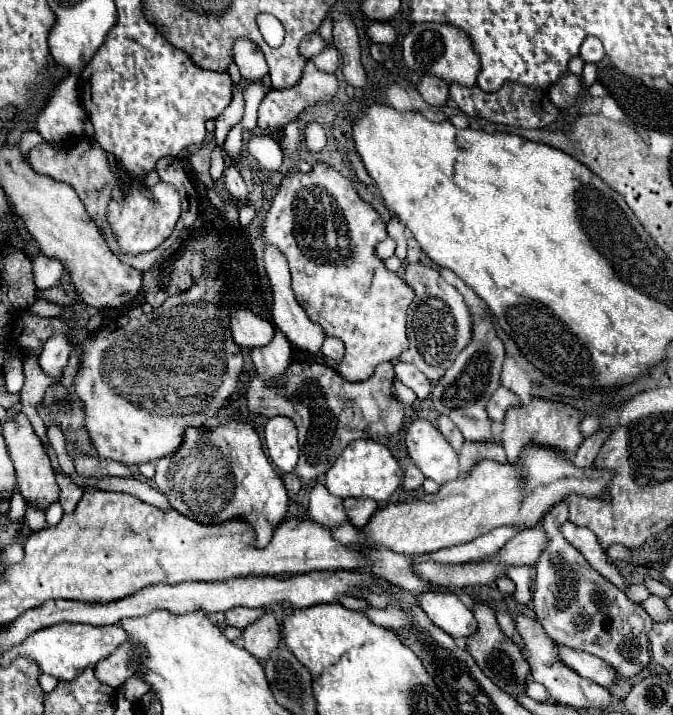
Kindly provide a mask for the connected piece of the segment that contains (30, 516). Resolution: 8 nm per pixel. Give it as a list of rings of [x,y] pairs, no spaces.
[[[29,505],[27,511],[25,511],[25,519],[23,519],[25,527],[29,531],[41,531],[47,523],[45,523],[45,511],[35,507],[35,505]]]

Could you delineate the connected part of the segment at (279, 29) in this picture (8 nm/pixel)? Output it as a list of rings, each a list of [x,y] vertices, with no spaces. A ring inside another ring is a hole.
[[[259,15],[257,27],[269,47],[283,43],[283,25],[273,15]]]

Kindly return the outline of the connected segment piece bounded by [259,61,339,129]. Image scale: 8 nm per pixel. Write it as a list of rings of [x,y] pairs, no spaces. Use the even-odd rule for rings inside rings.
[[[307,61],[305,69],[303,69],[303,75],[299,79],[297,85],[289,87],[289,89],[271,89],[265,99],[261,101],[259,105],[259,127],[263,129],[275,129],[275,127],[285,127],[287,123],[291,123],[303,109],[311,107],[311,105],[321,105],[321,103],[329,103],[333,101],[335,93],[339,89],[339,83],[337,83],[337,77],[333,73],[325,73],[325,71],[319,71],[315,67],[315,63]]]

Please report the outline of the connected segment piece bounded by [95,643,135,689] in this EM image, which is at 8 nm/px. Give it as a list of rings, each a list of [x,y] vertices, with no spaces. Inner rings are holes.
[[[123,643],[111,657],[99,661],[95,665],[95,675],[101,683],[107,683],[111,687],[119,687],[123,685],[131,675],[131,651],[135,651],[135,647],[131,647],[129,643]]]

